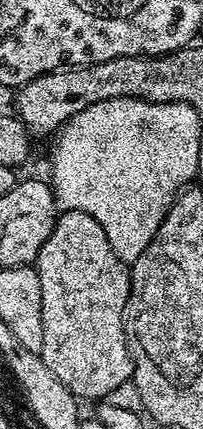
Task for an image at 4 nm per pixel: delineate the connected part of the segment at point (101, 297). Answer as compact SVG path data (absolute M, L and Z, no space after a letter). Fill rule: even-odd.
M62 210L58 215L58 219L54 221L52 236L48 236L48 240L44 240L44 244L40 248L36 269L40 276L40 300L44 312L44 344L40 351L44 364L48 364L48 368L52 368L56 380L60 380L60 384L68 387L74 393L75 398L79 400L85 400L85 398L109 399L125 382L127 385L131 381L134 373L134 361L130 359L130 350L126 346L125 317L126 301L130 295L130 266L122 262L120 256L116 256L112 244L108 244L108 236L104 236L104 228L100 228L100 224L96 224L96 220L92 220L92 216L75 210Z

